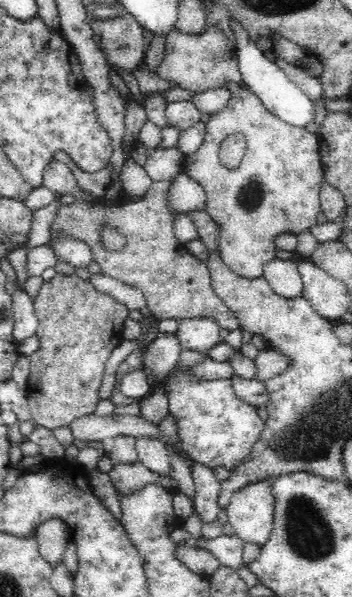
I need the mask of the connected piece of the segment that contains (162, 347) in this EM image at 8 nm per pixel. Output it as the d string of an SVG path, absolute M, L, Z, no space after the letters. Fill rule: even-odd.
M160 333L144 353L144 371L152 385L160 385L164 377L176 367L178 357L184 349L176 333Z

